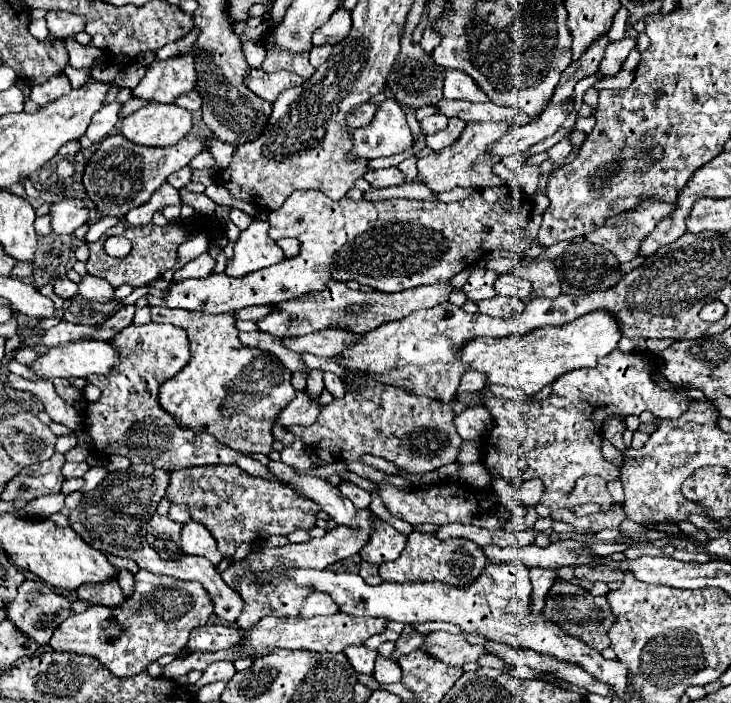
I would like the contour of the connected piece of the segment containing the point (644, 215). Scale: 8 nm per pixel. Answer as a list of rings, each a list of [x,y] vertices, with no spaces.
[[[642,202],[636,210],[618,214],[596,232],[588,234],[586,240],[592,244],[600,244],[608,248],[620,262],[628,262],[636,258],[640,242],[654,230],[654,226],[668,214],[672,214],[674,206],[664,202]]]

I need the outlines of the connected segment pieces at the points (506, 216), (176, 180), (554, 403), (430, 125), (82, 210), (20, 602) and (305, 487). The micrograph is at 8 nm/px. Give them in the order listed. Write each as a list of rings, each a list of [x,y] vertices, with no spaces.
[[[512,186],[498,188],[478,188],[466,200],[444,204],[444,202],[422,202],[422,200],[406,200],[392,198],[382,202],[366,202],[366,200],[330,200],[326,194],[318,190],[296,190],[292,192],[280,210],[270,212],[269,236],[277,241],[283,237],[294,237],[300,240],[300,254],[292,260],[284,260],[280,264],[268,266],[264,270],[252,272],[244,278],[228,278],[226,274],[210,274],[206,278],[190,278],[176,282],[166,290],[166,302],[170,308],[186,308],[208,314],[234,312],[246,306],[262,306],[276,304],[290,298],[300,298],[312,290],[324,290],[330,280],[356,280],[360,284],[372,286],[378,292],[400,292],[416,286],[428,286],[436,282],[446,282],[454,274],[472,266],[486,252],[492,250],[510,250],[522,252],[530,246],[526,236],[526,224],[532,214],[530,198]]]
[[[184,166],[184,168],[180,168],[180,170],[176,170],[176,174],[170,174],[168,176],[168,182],[174,186],[174,188],[184,188],[188,182],[190,182],[190,174],[192,174],[192,168],[188,168],[188,166]]]
[[[614,350],[612,354],[608,354],[606,358],[600,358],[598,364],[594,368],[580,368],[580,370],[572,370],[568,374],[562,374],[554,384],[552,384],[552,392],[548,398],[544,400],[530,400],[530,402],[520,402],[520,400],[506,400],[506,398],[498,398],[490,392],[490,388],[486,386],[480,394],[482,400],[476,400],[476,396],[472,392],[458,392],[456,400],[462,402],[464,406],[484,406],[492,420],[494,420],[494,428],[490,430],[488,442],[486,442],[486,454],[482,460],[482,466],[488,470],[490,474],[490,484],[494,482],[494,478],[506,478],[516,490],[522,488],[522,484],[526,480],[532,478],[540,478],[544,482],[544,496],[542,496],[542,504],[544,506],[560,506],[563,507],[563,500],[566,500],[568,494],[574,488],[574,480],[578,480],[578,476],[600,476],[606,482],[618,478],[618,468],[610,462],[606,462],[602,458],[602,426],[606,419],[611,416],[622,417],[640,416],[644,410],[650,410],[654,416],[658,418],[680,418],[690,402],[694,402],[694,398],[686,396],[684,392],[688,390],[688,386],[676,386],[672,384],[668,390],[660,388],[658,382],[654,380],[654,372],[656,372],[656,360],[644,352],[622,352],[622,350]]]
[[[434,114],[434,116],[428,116],[428,118],[420,120],[420,128],[422,128],[424,134],[434,134],[434,132],[444,130],[446,122],[448,122],[448,118],[444,114]]]
[[[62,198],[50,208],[50,226],[54,234],[72,234],[78,226],[82,226],[90,214],[82,200]]]
[[[26,580],[20,588],[18,594],[12,602],[6,606],[6,618],[18,626],[18,630],[32,638],[38,646],[46,646],[48,640],[52,638],[52,632],[60,622],[64,622],[70,616],[70,600],[56,594],[54,590],[44,592],[44,584],[40,580]]]
[[[270,462],[268,468],[274,476],[292,484],[292,488],[300,496],[314,500],[336,524],[352,526],[352,530],[356,530],[356,508],[352,506],[352,502],[348,498],[344,498],[340,494],[340,490],[336,486],[332,486],[330,482],[326,482],[322,478],[310,476],[310,474],[300,476],[292,470],[292,466],[288,466],[284,462]]]

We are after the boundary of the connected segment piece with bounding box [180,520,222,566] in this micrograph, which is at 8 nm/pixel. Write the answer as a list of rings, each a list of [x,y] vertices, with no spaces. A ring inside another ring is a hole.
[[[188,520],[188,522],[182,526],[180,536],[182,536],[182,552],[184,552],[184,554],[208,558],[214,566],[220,564],[222,554],[218,552],[216,540],[214,540],[214,536],[206,530],[206,526],[202,526],[200,522]]]

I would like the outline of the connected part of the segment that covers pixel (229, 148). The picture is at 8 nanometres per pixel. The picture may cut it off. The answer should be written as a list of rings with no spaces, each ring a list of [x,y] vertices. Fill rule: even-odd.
[[[210,138],[208,140],[208,152],[214,158],[214,170],[224,170],[232,162],[234,146],[232,144],[224,144],[218,138]]]

